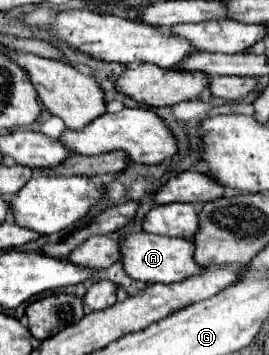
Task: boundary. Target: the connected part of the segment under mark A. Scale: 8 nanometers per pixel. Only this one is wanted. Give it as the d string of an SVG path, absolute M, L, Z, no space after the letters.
M130 233L118 239L118 249L124 273L142 283L174 283L200 271L200 267L192 259L194 243L188 239L150 233Z

